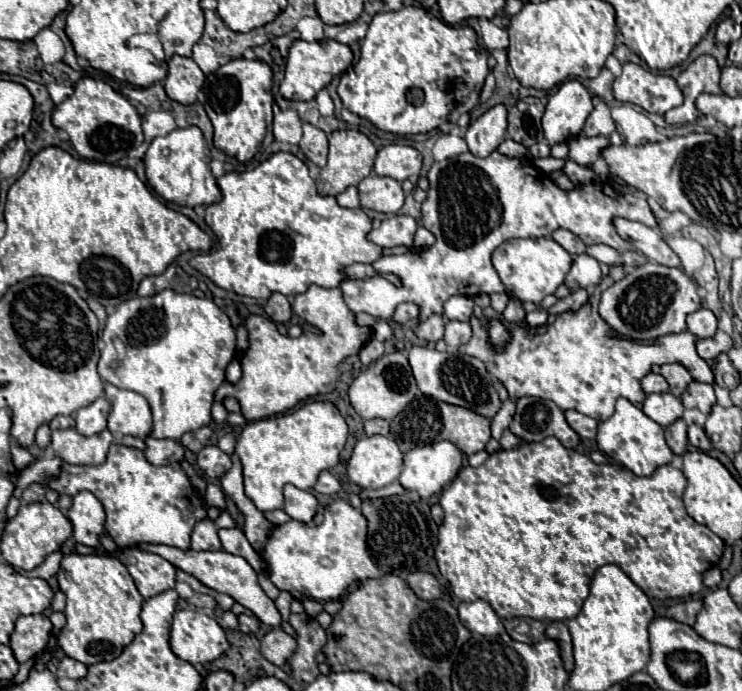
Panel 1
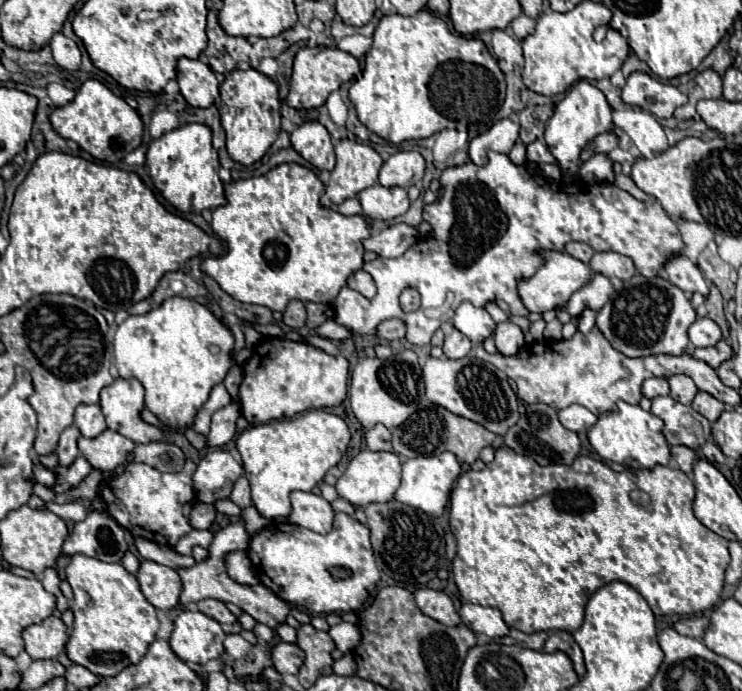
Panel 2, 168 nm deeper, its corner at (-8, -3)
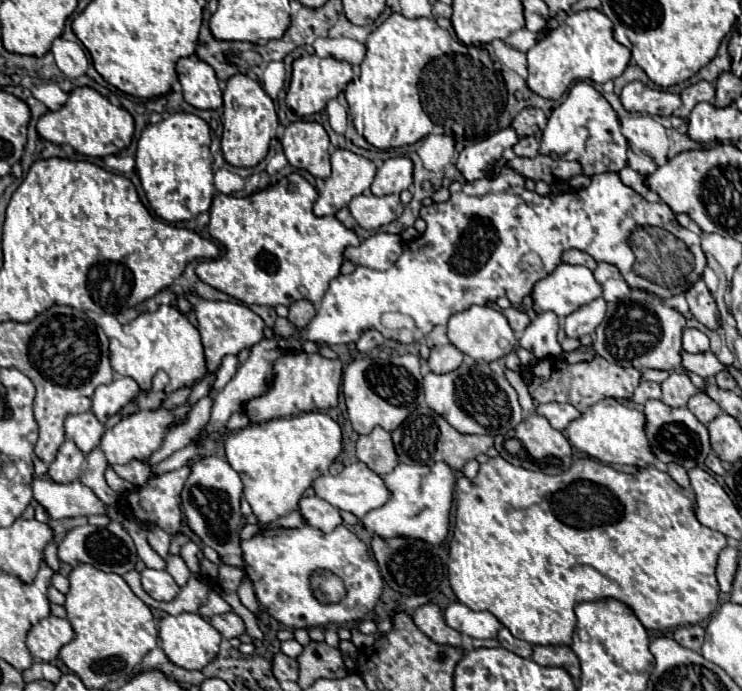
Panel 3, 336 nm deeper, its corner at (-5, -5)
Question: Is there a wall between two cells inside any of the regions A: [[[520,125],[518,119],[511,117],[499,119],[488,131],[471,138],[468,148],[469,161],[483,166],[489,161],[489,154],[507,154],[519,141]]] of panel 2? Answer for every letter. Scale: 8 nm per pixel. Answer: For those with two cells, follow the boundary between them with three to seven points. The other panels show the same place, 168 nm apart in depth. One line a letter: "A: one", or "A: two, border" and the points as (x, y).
A: one

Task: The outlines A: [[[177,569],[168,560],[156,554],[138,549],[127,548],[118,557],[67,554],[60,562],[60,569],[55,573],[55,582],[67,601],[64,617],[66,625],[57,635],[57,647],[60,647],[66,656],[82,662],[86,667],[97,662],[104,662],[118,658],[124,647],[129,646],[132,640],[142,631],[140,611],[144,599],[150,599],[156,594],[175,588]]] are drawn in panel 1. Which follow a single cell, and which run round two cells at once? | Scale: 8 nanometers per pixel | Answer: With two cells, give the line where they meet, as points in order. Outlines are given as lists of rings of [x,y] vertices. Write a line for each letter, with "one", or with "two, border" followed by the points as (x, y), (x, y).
A: two, border (117, 557), (127, 569), (137, 591), (144, 598)

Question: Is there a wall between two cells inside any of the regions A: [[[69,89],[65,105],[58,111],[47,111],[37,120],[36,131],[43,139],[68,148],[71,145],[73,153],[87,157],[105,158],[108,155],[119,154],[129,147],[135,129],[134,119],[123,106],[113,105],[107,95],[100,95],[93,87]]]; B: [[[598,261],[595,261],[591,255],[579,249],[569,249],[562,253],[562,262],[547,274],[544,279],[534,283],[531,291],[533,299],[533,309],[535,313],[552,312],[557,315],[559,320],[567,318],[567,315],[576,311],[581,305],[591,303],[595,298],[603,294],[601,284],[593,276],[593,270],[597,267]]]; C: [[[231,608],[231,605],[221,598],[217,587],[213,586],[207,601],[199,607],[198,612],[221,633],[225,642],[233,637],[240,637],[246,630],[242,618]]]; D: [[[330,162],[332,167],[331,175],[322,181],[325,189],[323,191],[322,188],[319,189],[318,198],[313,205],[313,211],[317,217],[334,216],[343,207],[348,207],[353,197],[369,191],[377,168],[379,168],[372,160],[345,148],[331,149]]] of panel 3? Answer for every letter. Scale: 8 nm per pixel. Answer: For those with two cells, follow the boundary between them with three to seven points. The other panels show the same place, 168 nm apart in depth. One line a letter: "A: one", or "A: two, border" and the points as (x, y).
A: one
B: two, border (562, 262), (582, 264), (592, 272)
C: two, border (232, 611), (213, 614), (208, 620)
D: one

